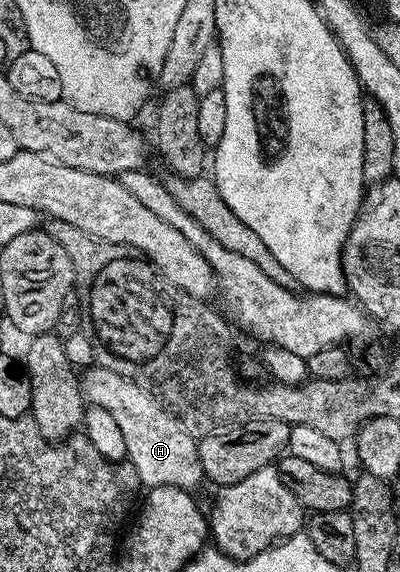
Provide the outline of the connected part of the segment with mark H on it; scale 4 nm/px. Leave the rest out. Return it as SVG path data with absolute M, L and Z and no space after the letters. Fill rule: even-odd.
M93 366L83 373L82 387L92 404L102 406L102 410L114 414L114 422L118 422L118 430L122 430L122 438L126 438L127 463L132 465L132 469L138 474L140 483L145 489L174 486L192 490L195 489L194 486L199 480L205 479L202 462L198 458L196 449L197 441L180 425L175 416L160 407L160 403L146 390L139 388L134 381L119 376L117 372L109 368Z

